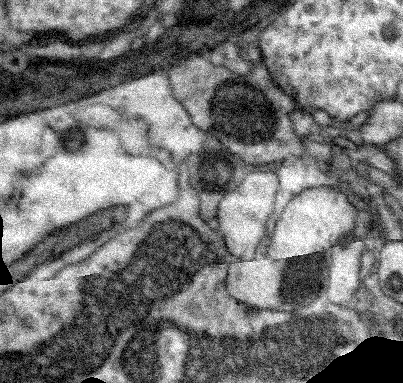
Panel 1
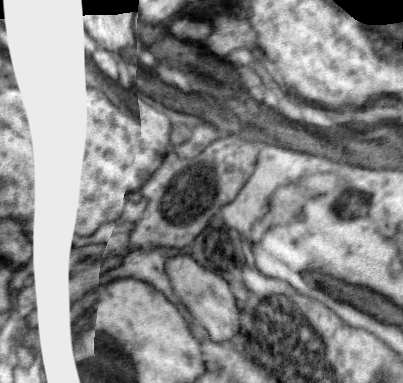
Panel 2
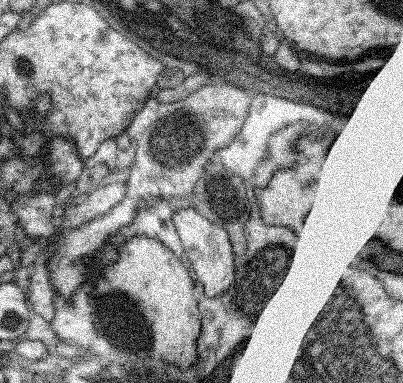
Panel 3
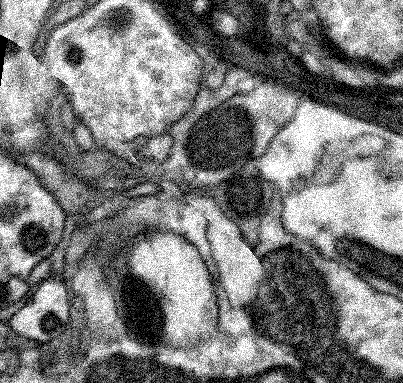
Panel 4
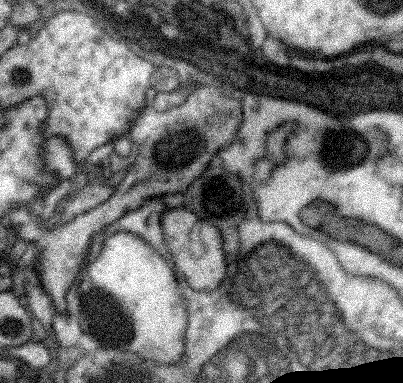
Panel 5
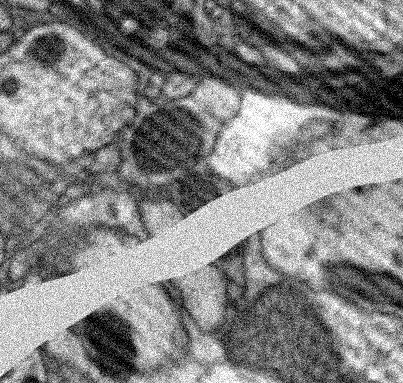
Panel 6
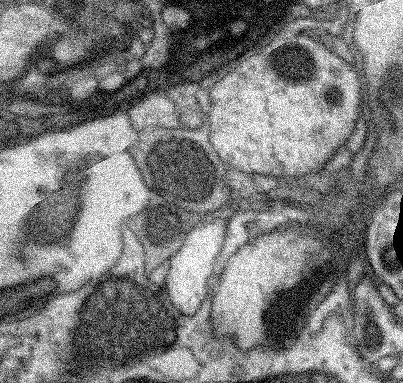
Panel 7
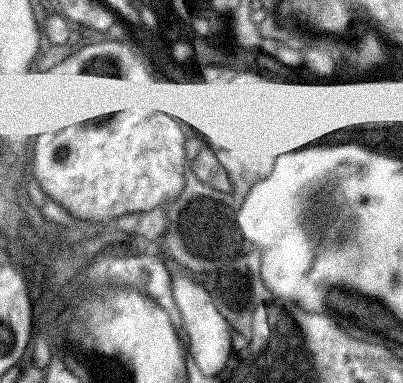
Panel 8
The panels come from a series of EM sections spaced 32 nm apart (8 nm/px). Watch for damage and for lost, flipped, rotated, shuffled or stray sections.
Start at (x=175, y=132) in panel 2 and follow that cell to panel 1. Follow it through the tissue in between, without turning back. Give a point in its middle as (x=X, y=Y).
(x=251, y=53)

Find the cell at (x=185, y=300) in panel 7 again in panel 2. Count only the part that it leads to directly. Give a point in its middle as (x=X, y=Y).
(x=209, y=296)

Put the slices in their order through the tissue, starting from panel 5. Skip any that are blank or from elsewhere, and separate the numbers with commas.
5, 3, 2, 1, 4, 6, 8, 7

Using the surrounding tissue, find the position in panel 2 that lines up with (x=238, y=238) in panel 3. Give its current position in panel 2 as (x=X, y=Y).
(x=239, y=287)

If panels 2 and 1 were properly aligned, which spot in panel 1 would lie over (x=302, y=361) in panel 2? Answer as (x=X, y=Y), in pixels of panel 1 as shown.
(x=114, y=296)

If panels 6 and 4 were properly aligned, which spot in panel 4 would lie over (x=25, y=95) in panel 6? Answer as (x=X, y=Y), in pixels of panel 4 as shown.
(x=90, y=67)

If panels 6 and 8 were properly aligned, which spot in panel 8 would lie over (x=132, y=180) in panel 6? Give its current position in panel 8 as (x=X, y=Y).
(x=171, y=257)

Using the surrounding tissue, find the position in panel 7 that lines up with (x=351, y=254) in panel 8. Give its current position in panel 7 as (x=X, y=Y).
(x=30, y=251)

